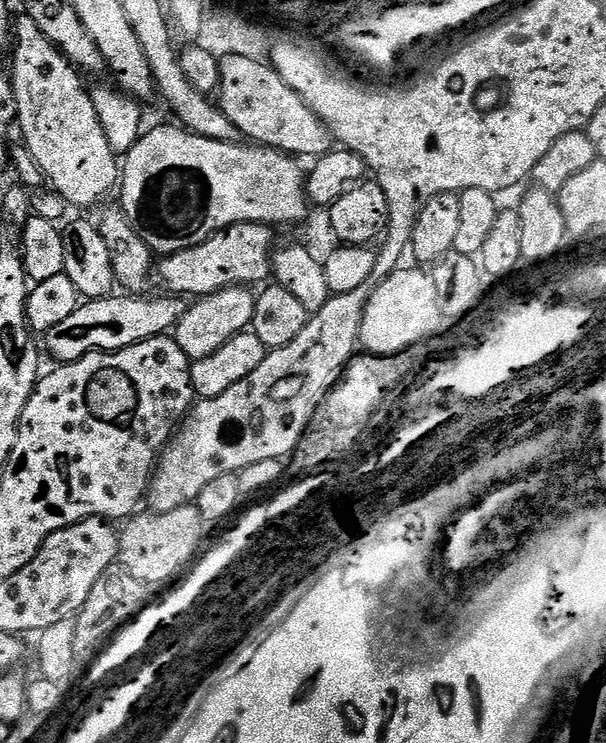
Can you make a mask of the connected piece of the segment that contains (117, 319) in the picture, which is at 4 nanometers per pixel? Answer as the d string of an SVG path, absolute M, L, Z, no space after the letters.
M144 294L120 295L81 303L70 318L65 318L45 333L45 351L48 350L60 364L69 364L91 352L117 352L143 340L171 333L186 309L185 301L176 294L164 294L161 300L147 300L149 297Z

